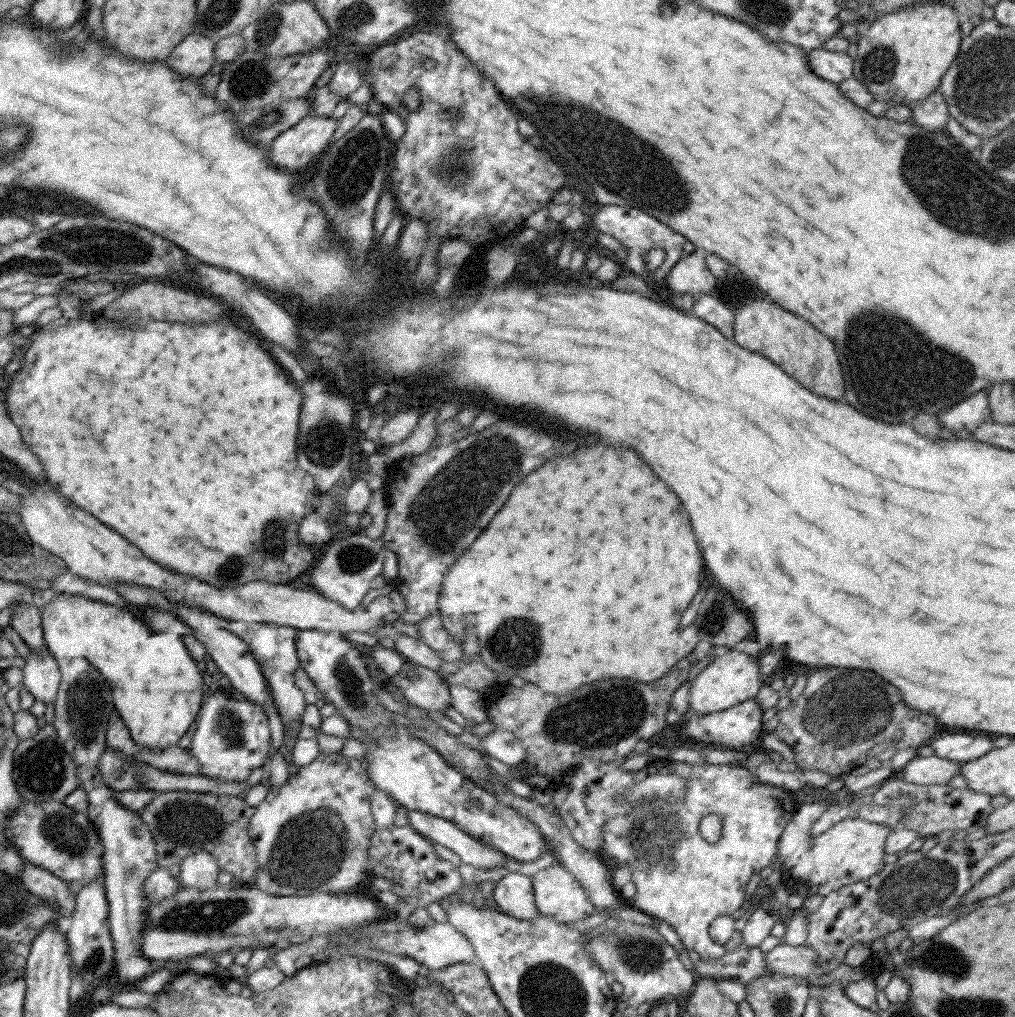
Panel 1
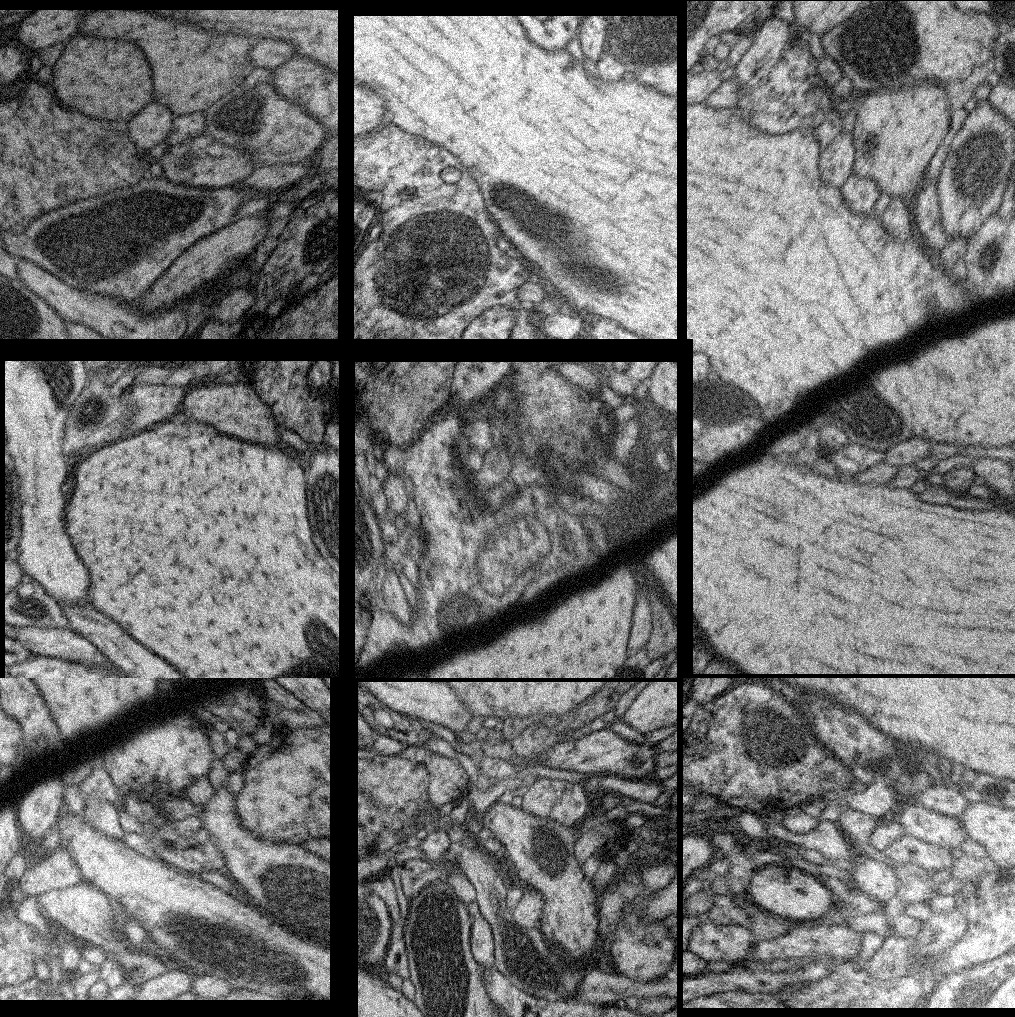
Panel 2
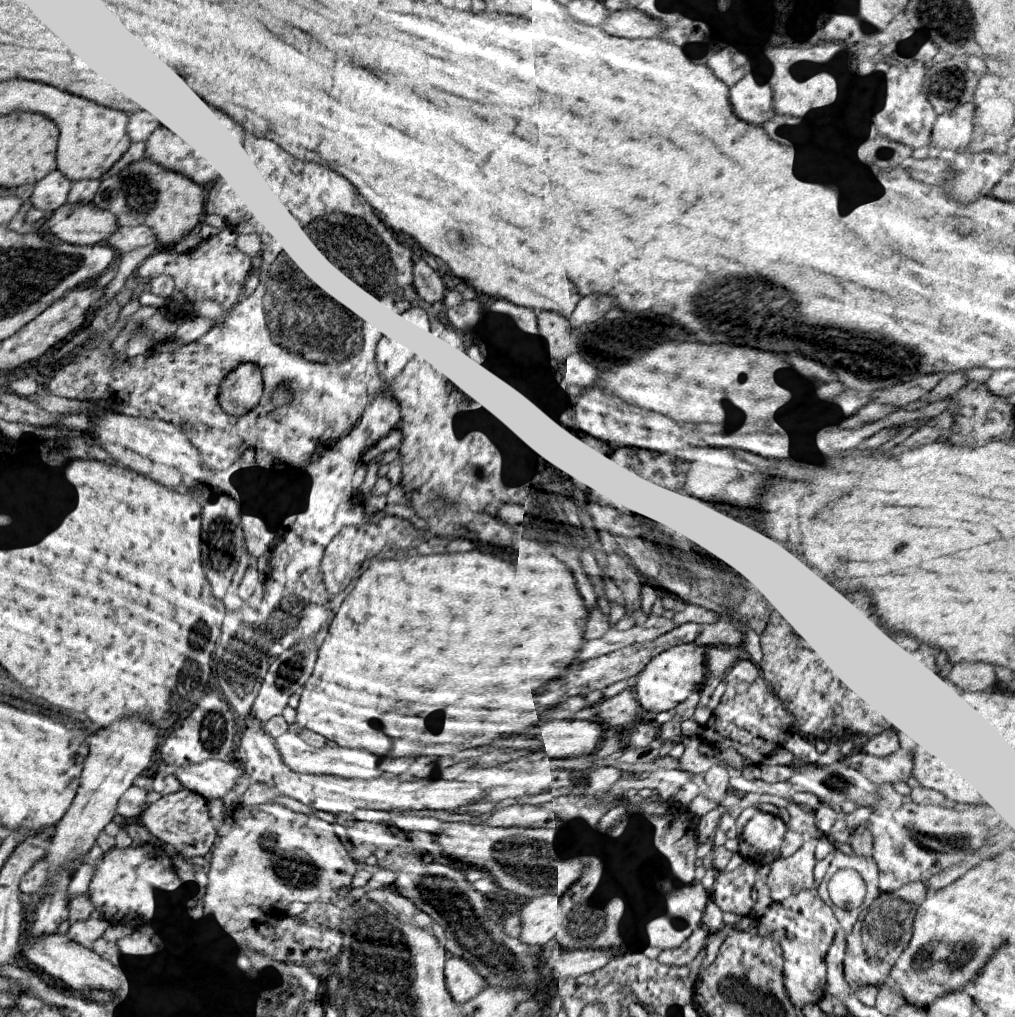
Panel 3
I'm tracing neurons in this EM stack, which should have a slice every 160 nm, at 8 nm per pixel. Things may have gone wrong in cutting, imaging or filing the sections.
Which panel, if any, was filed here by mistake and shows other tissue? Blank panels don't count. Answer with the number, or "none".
none

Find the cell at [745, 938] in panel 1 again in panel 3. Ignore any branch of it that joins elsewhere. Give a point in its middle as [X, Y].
[732, 893]

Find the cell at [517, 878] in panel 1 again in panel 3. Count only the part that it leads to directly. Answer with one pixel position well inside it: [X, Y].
[465, 983]

